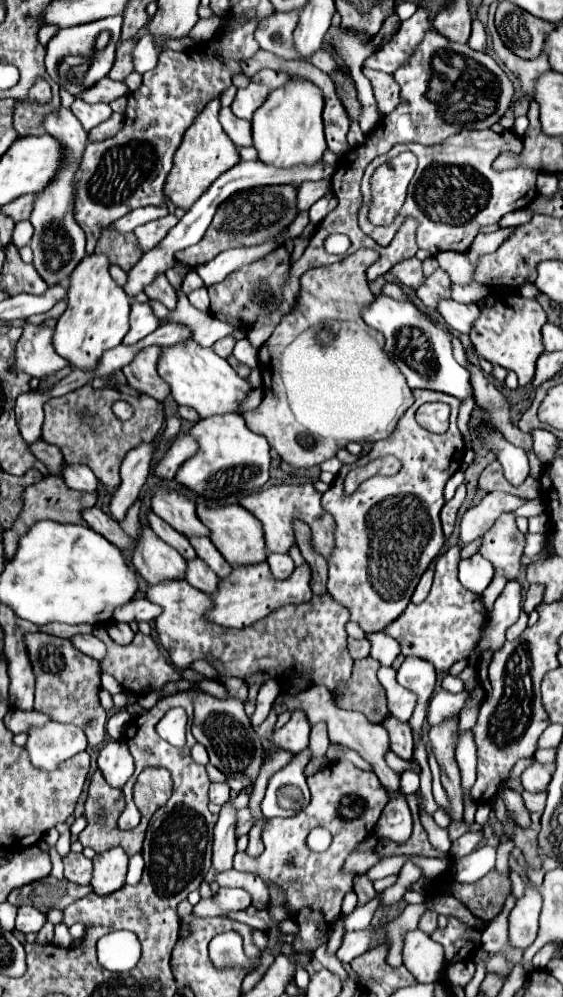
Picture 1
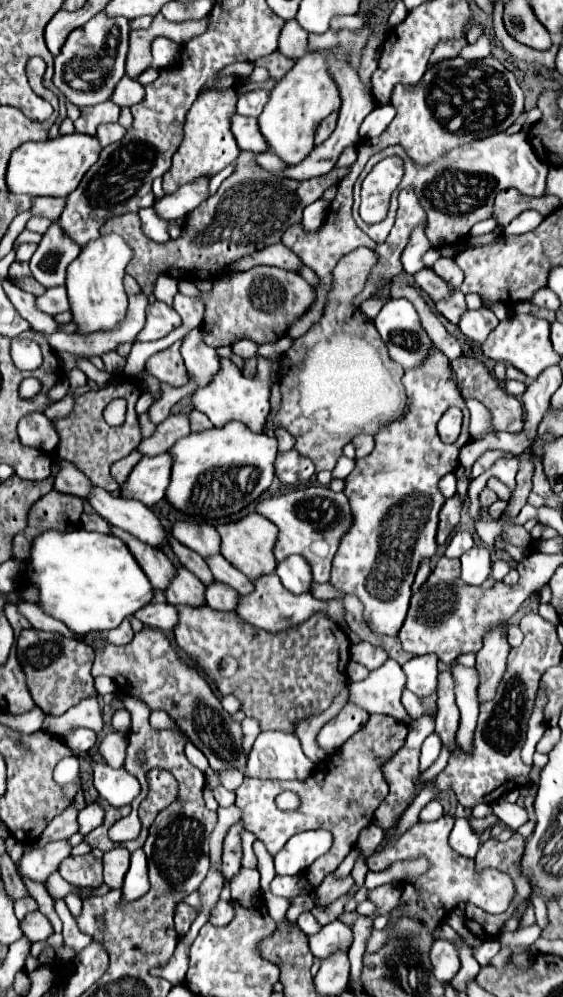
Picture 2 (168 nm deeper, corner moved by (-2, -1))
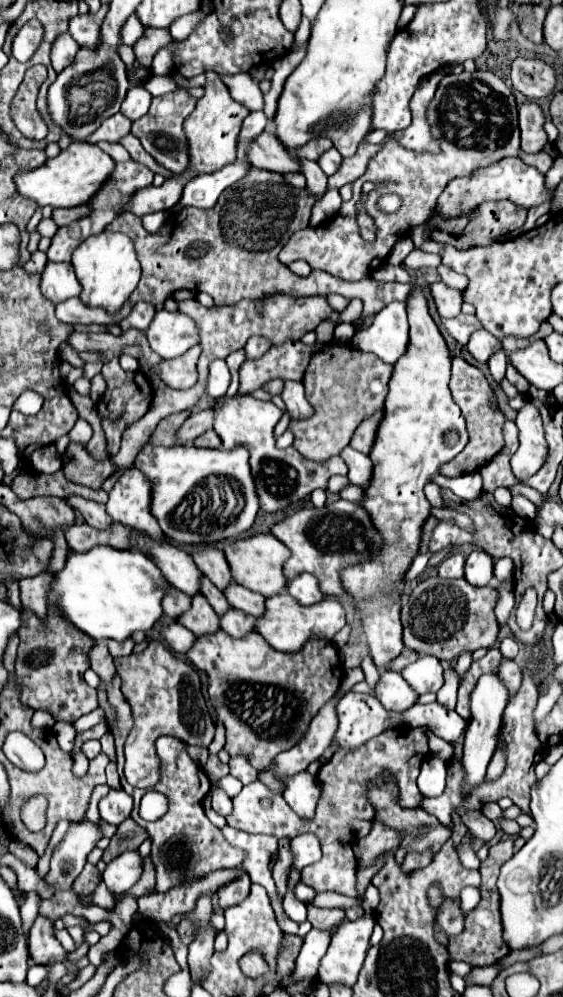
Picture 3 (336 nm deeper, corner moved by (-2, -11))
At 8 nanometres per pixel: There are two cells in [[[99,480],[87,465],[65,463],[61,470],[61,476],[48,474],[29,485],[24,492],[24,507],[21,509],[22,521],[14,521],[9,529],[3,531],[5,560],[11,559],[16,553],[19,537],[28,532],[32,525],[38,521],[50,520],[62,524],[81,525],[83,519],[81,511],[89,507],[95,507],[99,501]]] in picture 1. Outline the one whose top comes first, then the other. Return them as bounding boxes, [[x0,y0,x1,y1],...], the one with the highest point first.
[[61,463,99,492],[3,474,99,560]]

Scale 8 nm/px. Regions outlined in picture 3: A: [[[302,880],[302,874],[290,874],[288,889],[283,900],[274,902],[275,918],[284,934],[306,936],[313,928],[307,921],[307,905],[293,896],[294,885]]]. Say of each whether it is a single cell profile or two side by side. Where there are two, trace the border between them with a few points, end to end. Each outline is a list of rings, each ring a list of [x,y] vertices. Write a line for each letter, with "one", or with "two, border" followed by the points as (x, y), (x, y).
A: two, border (280, 901), (283, 911), (292, 920), (297, 922), (306, 921)

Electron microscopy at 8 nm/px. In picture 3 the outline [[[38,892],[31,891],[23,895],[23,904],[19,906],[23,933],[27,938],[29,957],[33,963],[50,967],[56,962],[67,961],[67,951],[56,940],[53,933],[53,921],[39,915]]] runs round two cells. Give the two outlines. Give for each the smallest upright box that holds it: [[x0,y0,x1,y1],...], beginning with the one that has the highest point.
[[19,891,40,938],[27,915,67,967]]

